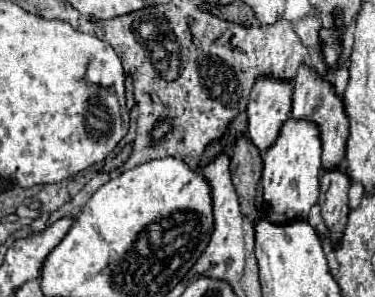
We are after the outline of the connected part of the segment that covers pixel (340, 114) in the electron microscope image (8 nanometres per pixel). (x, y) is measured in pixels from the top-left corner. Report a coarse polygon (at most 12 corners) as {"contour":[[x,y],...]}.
{"contour":[[308,65],[294,79],[292,117],[314,121],[322,167],[344,161],[342,97]]}

